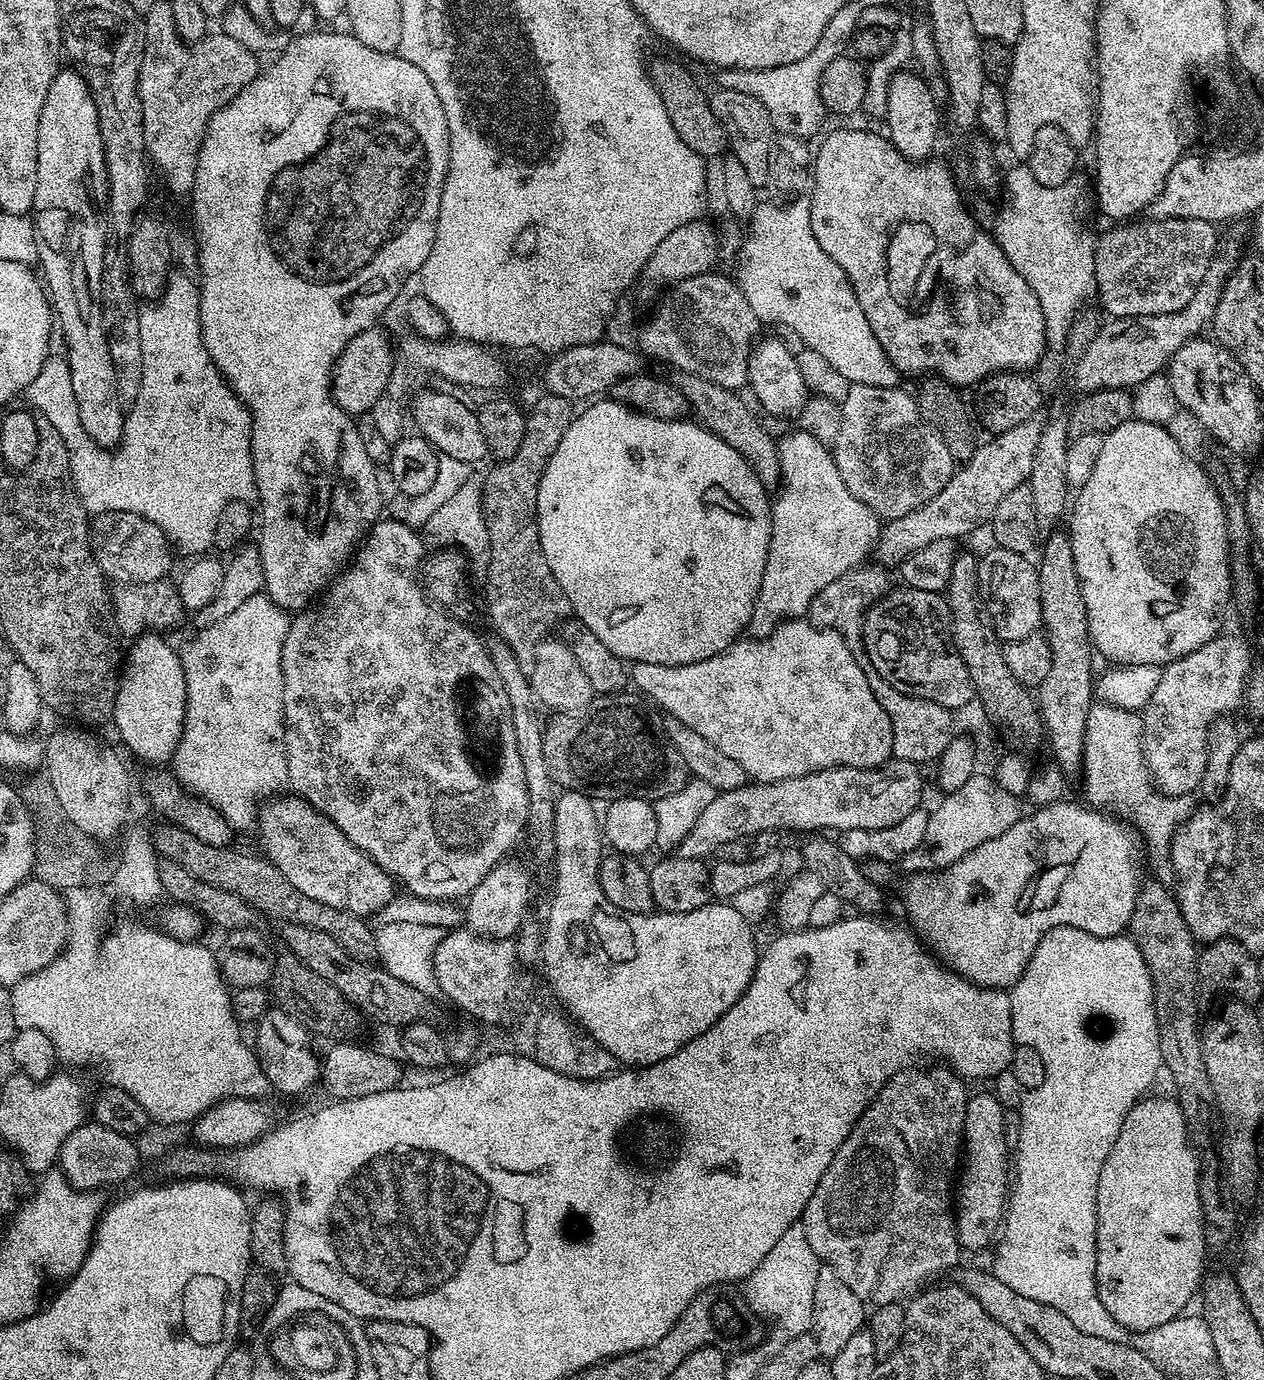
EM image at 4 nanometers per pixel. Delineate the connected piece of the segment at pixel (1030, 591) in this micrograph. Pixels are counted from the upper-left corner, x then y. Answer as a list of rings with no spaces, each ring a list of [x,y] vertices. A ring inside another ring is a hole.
[[[992,546],[985,556],[979,557],[980,562],[980,595],[984,597],[984,604],[988,608],[988,617],[992,619],[992,628],[1001,642],[1026,638],[1030,634],[1041,631],[1042,602],[1039,594],[1039,574],[1037,565],[1027,555],[1020,555],[1014,550],[999,546]]]

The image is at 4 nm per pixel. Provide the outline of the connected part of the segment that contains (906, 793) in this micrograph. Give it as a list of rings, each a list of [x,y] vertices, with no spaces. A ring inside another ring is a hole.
[[[900,762],[893,766],[881,766],[879,768],[823,768],[821,772],[811,772],[805,776],[795,776],[789,780],[769,780],[767,782],[749,782],[743,788],[738,790],[730,790],[729,792],[717,792],[716,797],[702,814],[698,815],[698,820],[694,822],[694,826],[690,827],[689,833],[680,841],[678,845],[678,855],[682,858],[690,858],[691,860],[704,860],[708,855],[715,853],[726,842],[737,840],[743,836],[753,836],[756,832],[771,832],[773,830],[781,830],[780,828],[798,828],[806,834],[815,833],[817,830],[828,830],[824,828],[836,828],[840,832],[846,830],[854,830],[861,828],[862,830],[878,830],[879,828],[889,828],[894,826],[894,822],[899,820],[907,820],[913,814],[912,811],[920,804],[920,772],[921,769],[917,765],[907,762]]]

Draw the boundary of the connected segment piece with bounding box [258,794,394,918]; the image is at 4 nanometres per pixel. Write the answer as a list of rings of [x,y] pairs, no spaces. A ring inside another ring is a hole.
[[[280,794],[261,803],[258,809],[258,829],[264,838],[263,855],[292,882],[300,884],[302,893],[317,902],[324,902],[355,913],[364,918],[368,914],[368,904],[372,910],[386,906],[394,897],[393,877],[379,868],[369,856],[323,812],[316,811],[301,796]],[[300,868],[336,868],[336,876],[300,876]],[[344,868],[344,872],[340,872]],[[352,868],[352,872],[348,872]]]

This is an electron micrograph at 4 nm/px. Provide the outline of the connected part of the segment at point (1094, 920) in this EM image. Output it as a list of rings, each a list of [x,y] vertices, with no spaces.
[[[1057,799],[1055,802],[1037,807],[1036,812],[1025,815],[1016,824],[1010,826],[1001,836],[990,841],[982,842],[977,848],[966,853],[961,860],[955,864],[945,867],[943,870],[936,870],[931,874],[912,874],[904,884],[904,908],[908,911],[908,916],[912,919],[911,927],[924,935],[925,945],[933,944],[935,955],[951,971],[959,976],[984,988],[998,988],[1001,990],[1011,989],[1012,985],[1020,979],[1026,970],[1034,950],[1038,946],[1040,939],[1052,928],[1081,928],[1095,936],[1119,936],[1131,925],[1134,914],[1134,902],[1142,887],[1140,880],[1140,868],[1136,865],[1136,840],[1137,837],[1131,831],[1127,832],[1112,815],[1104,810],[1097,810],[1095,807],[1083,808],[1080,804],[1071,804],[1068,800]]]

